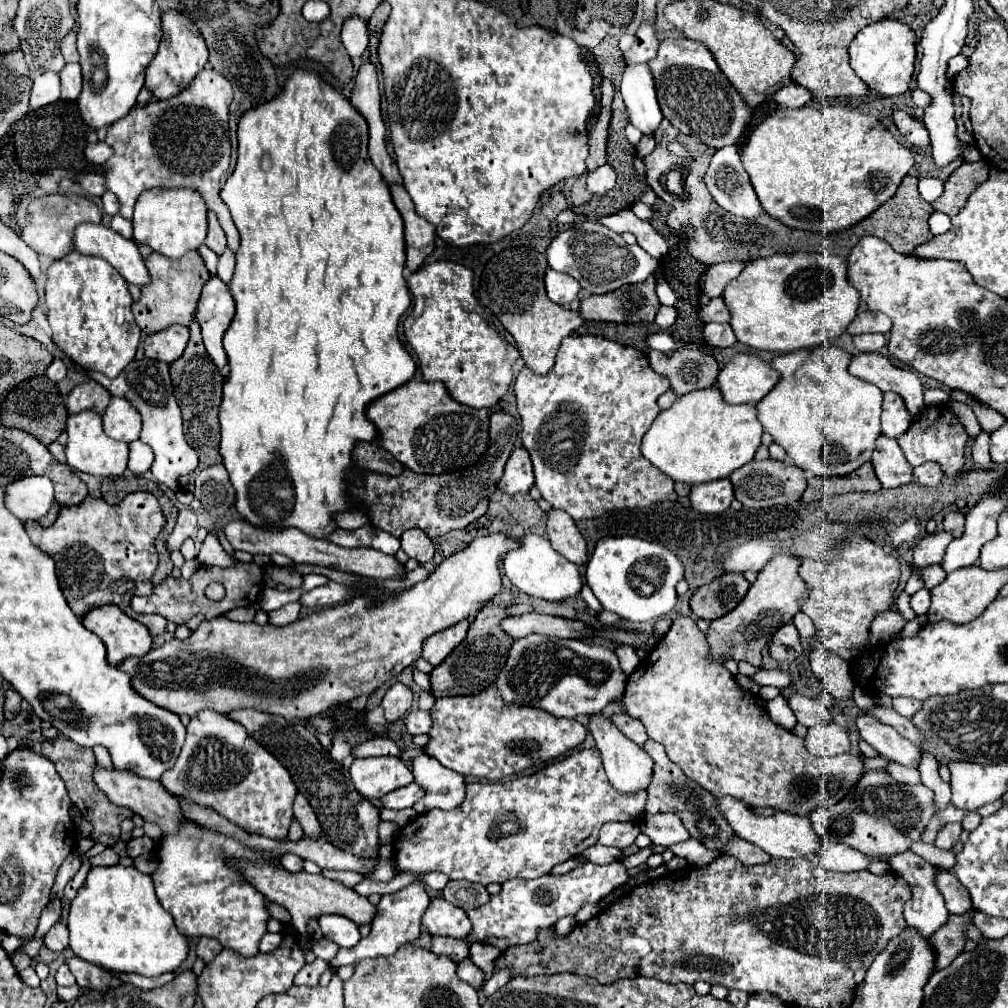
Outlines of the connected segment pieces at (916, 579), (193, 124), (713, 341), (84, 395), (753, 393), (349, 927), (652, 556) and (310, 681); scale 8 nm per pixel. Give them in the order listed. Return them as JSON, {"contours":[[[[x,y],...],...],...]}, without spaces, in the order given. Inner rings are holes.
{"contours":[[[[937,531],[937,533],[927,533],[915,547],[913,547],[913,573],[905,585],[905,591],[909,595],[917,593],[923,589],[921,581],[921,569],[931,567],[931,565],[941,565],[943,561],[943,551],[951,543],[951,533]]],[[[203,69],[193,83],[183,89],[175,99],[167,101],[155,101],[145,107],[133,107],[133,111],[119,119],[115,125],[109,127],[105,141],[113,147],[115,155],[105,163],[105,187],[113,191],[121,203],[121,215],[125,219],[133,217],[133,207],[139,199],[141,193],[149,189],[193,189],[199,191],[203,197],[207,209],[215,211],[219,217],[219,223],[227,235],[229,247],[233,251],[239,249],[239,233],[233,225],[233,219],[229,215],[227,205],[219,199],[219,189],[221,189],[221,177],[229,169],[229,157],[231,157],[231,143],[229,143],[229,103],[233,101],[233,87],[231,83],[217,71],[213,69]]],[[[709,323],[707,325],[707,343],[713,347],[731,347],[735,343],[735,333],[731,325],[719,325],[719,323]]],[[[85,381],[73,387],[73,391],[67,397],[67,409],[69,413],[79,413],[85,409],[91,409],[99,415],[105,413],[107,405],[111,401],[111,395],[107,389],[103,389],[95,381]]],[[[735,353],[717,377],[727,403],[759,403],[777,381],[779,373],[753,353]]],[[[323,915],[319,917],[319,925],[323,935],[339,947],[355,947],[361,939],[357,925],[341,915]]],[[[601,537],[587,561],[585,583],[591,587],[603,609],[617,613],[629,621],[657,621],[671,613],[677,595],[675,585],[685,579],[681,559],[663,545],[639,537]],[[639,595],[643,599],[639,599]]],[[[503,533],[477,537],[467,549],[453,553],[439,567],[435,567],[427,581],[417,583],[401,595],[395,595],[395,599],[387,599],[371,609],[367,609],[369,599],[359,597],[331,609],[321,609],[285,627],[275,627],[271,623],[261,627],[257,623],[237,623],[227,617],[215,617],[203,621],[185,641],[165,641],[161,647],[153,647],[143,657],[125,659],[117,665],[117,669],[131,675],[131,687],[139,695],[175,715],[193,717],[203,709],[213,709],[221,715],[227,715],[233,709],[255,709],[269,715],[281,715],[285,719],[317,717],[333,707],[349,705],[361,695],[369,697],[385,681],[397,677],[421,657],[425,637],[443,631],[479,611],[495,593],[501,591],[499,563],[513,547],[519,547],[519,541],[509,539]]]]}

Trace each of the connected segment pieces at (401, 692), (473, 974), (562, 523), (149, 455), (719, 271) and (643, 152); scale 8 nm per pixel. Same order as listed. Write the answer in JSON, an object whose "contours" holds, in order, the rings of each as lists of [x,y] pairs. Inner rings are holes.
{"contours":[[[[403,683],[391,685],[381,701],[381,707],[385,711],[385,719],[389,723],[399,721],[411,709],[411,703],[413,703],[413,691],[407,685],[403,685]]],[[[463,959],[463,963],[459,963],[459,967],[457,967],[457,977],[459,977],[461,981],[473,985],[475,989],[479,989],[479,987],[483,985],[483,981],[485,981],[485,973],[483,973],[479,967],[475,967],[475,963],[471,963],[469,959]]],[[[549,509],[547,517],[547,537],[557,553],[575,565],[587,561],[587,543],[581,537],[575,521],[563,509]]],[[[139,439],[129,445],[129,471],[135,475],[141,475],[151,469],[153,463],[153,451],[151,447],[143,445]]],[[[719,263],[707,269],[707,273],[701,277],[701,289],[705,295],[709,297],[717,297],[723,293],[723,287],[727,287],[727,283],[731,283],[741,271],[743,271],[745,263]]],[[[644,135],[636,146],[636,154],[640,158],[644,158],[646,155],[653,152],[655,146],[656,142],[652,135]]]]}

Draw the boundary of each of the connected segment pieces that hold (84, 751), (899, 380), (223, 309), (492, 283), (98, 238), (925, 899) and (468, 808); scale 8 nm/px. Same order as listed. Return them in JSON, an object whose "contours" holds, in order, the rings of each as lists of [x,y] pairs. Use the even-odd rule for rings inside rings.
{"contours":[[[[57,737],[53,741],[45,740],[41,743],[41,755],[51,759],[51,763],[57,767],[57,773],[63,779],[73,805],[77,805],[77,809],[83,813],[83,817],[93,825],[91,839],[95,843],[107,843],[107,845],[117,843],[119,833],[121,833],[121,829],[119,829],[121,821],[131,819],[133,813],[129,809],[121,809],[121,807],[113,805],[111,801],[107,801],[107,795],[95,785],[95,781],[91,777],[93,765],[95,765],[93,750],[87,749],[87,747],[79,747],[77,743],[71,743],[71,739],[67,739],[67,737]]],[[[859,353],[849,363],[849,373],[877,385],[881,391],[895,391],[903,397],[909,415],[915,419],[923,411],[923,385],[909,369],[899,369],[879,353]]],[[[211,277],[205,283],[197,305],[197,323],[203,333],[205,349],[219,369],[227,363],[221,339],[233,315],[235,315],[235,303],[229,293],[229,285],[223,283],[219,277]]],[[[527,245],[511,247],[487,261],[479,285],[481,305],[491,309],[491,313],[513,335],[525,365],[539,375],[551,371],[561,341],[575,329],[579,329],[583,323],[583,319],[575,311],[563,309],[561,305],[553,303],[547,297],[543,281],[545,271],[547,271],[547,259],[535,247]]],[[[81,223],[75,231],[75,249],[85,255],[101,257],[111,263],[127,283],[137,287],[149,285],[147,267],[139,255],[137,243],[125,239],[105,225]]],[[[905,851],[905,853],[899,853],[891,859],[891,865],[893,865],[893,873],[897,873],[899,877],[903,877],[907,881],[907,885],[911,887],[911,893],[913,893],[913,899],[909,899],[905,903],[905,921],[915,927],[923,937],[931,937],[949,917],[949,911],[945,907],[945,901],[935,885],[935,867],[927,861],[923,861],[919,855],[915,855],[913,851]]],[[[583,749],[583,751],[577,751],[577,753],[571,753],[569,757],[557,761],[557,763],[551,763],[543,769],[539,769],[537,773],[533,775],[523,775],[523,777],[517,777],[513,781],[507,781],[507,783],[471,783],[467,785],[467,797],[463,801],[461,807],[453,809],[453,811],[439,811],[439,809],[433,809],[429,813],[423,813],[423,815],[417,815],[411,823],[407,823],[401,833],[397,835],[395,839],[395,863],[397,863],[397,871],[399,873],[433,873],[433,871],[449,871],[449,869],[461,869],[461,871],[477,871],[477,881],[485,881],[485,885],[489,883],[503,883],[507,879],[535,879],[535,877],[543,877],[547,875],[555,865],[571,859],[571,857],[577,857],[581,855],[587,847],[595,845],[599,841],[599,831],[601,827],[607,823],[607,821],[629,821],[629,823],[641,823],[643,815],[645,815],[645,803],[647,803],[647,791],[637,791],[637,793],[631,793],[631,795],[623,795],[619,791],[615,791],[609,781],[607,781],[607,775],[603,771],[603,761],[601,761],[601,755],[599,755],[599,749]]]]}

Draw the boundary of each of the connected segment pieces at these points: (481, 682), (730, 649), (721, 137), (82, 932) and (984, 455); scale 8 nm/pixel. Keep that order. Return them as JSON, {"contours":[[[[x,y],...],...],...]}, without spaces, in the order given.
{"contours":[[[[485,605],[477,613],[475,621],[469,627],[467,639],[463,639],[463,643],[459,647],[455,647],[455,651],[451,651],[451,655],[447,655],[447,659],[431,671],[431,675],[429,675],[431,693],[435,697],[473,695],[495,683],[499,671],[503,669],[503,665],[507,661],[507,655],[509,655],[509,649],[513,643],[513,639],[499,625],[499,621],[503,617],[507,617],[505,607],[497,607],[497,605]]],[[[779,553],[757,575],[739,607],[735,607],[725,617],[711,621],[707,641],[715,659],[719,659],[721,663],[725,659],[749,661],[753,667],[761,667],[761,651],[767,647],[779,627],[793,621],[793,617],[801,611],[801,599],[809,595],[807,583],[803,583],[803,579],[799,577],[799,563],[801,559],[795,559],[795,555]]],[[[665,39],[659,45],[657,57],[649,61],[649,67],[655,79],[659,107],[671,125],[713,149],[737,143],[749,123],[751,109],[703,43],[691,39]]],[[[123,865],[93,867],[89,871],[87,881],[77,891],[77,897],[71,901],[69,933],[71,933],[69,947],[75,951],[77,957],[115,973],[125,971],[125,973],[139,973],[145,977],[157,977],[161,973],[175,971],[189,951],[187,939],[175,929],[171,913],[167,913],[157,901],[151,877],[139,873],[135,867],[123,867]]],[[[979,433],[975,439],[973,439],[973,447],[971,447],[971,455],[973,455],[973,461],[979,465],[979,467],[987,467],[991,463],[989,454],[990,448],[990,436],[989,433]]]]}

